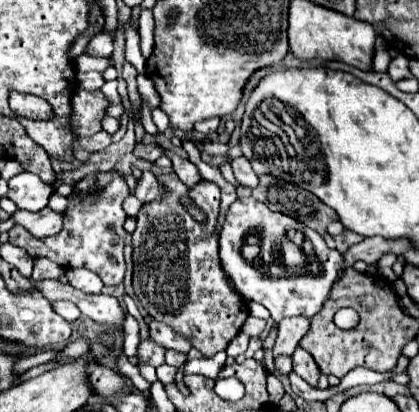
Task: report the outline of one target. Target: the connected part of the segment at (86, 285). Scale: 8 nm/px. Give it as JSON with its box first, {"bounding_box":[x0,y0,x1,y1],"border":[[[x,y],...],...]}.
{"bounding_box":[65,268,103,294],"border":[[[69,268],[65,272],[65,276],[69,278],[69,284],[81,292],[87,292],[87,294],[99,294],[103,290],[103,282],[101,278],[87,270],[87,268]]]}

